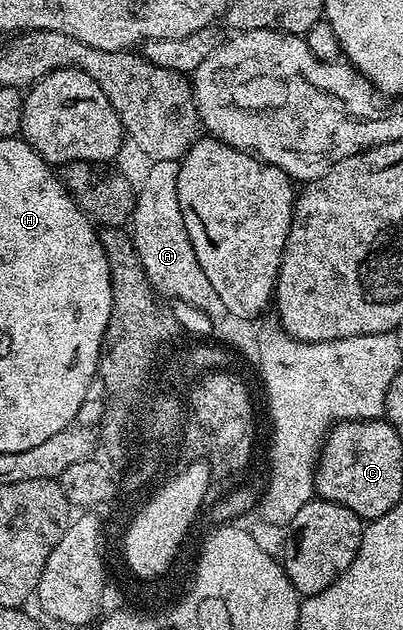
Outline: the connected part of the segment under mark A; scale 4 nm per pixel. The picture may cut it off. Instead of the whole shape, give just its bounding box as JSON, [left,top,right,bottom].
[115,139,224,316]

